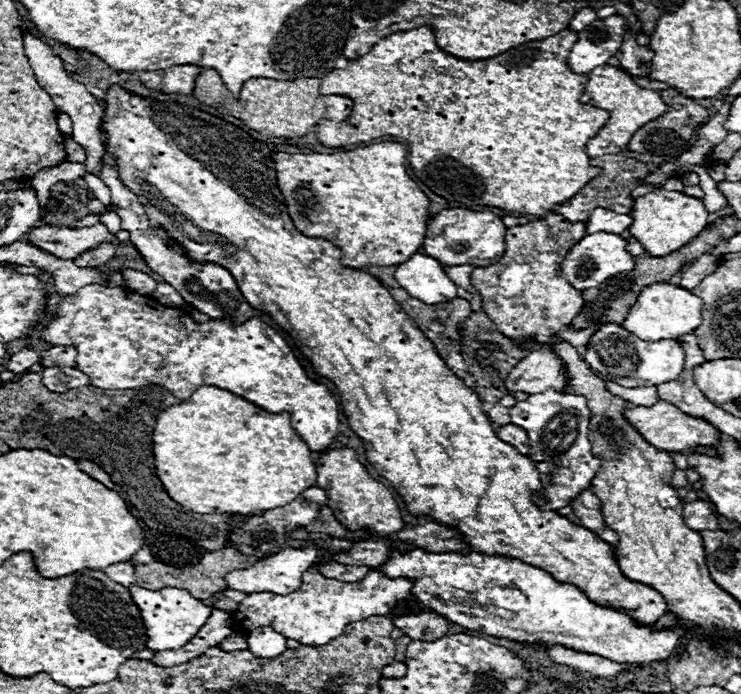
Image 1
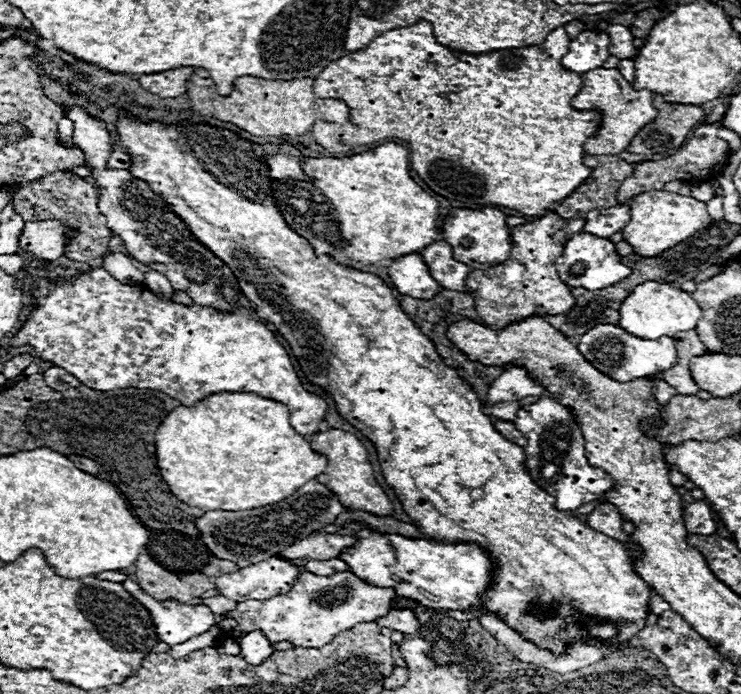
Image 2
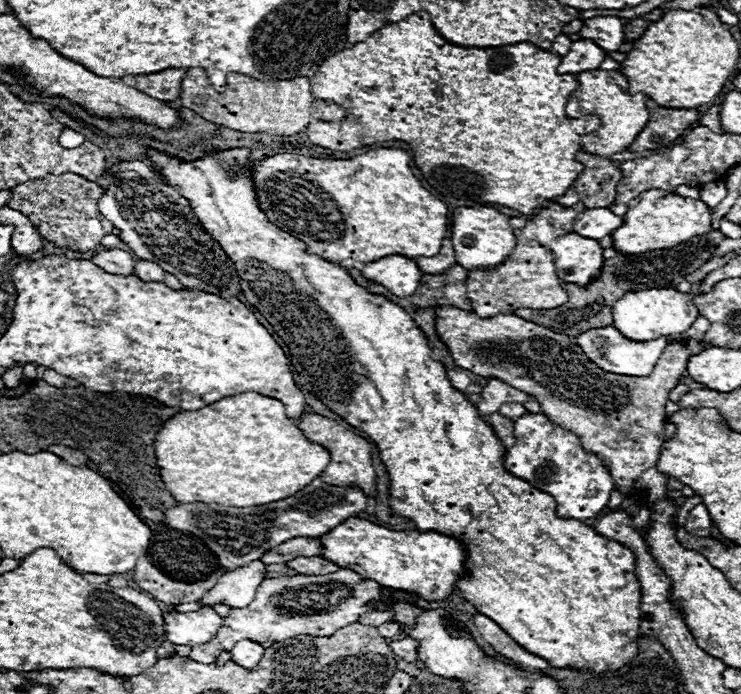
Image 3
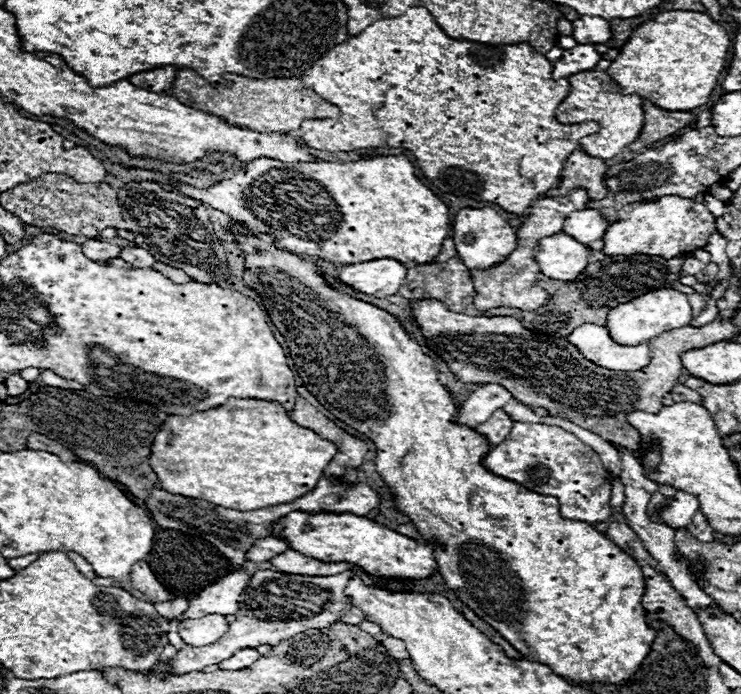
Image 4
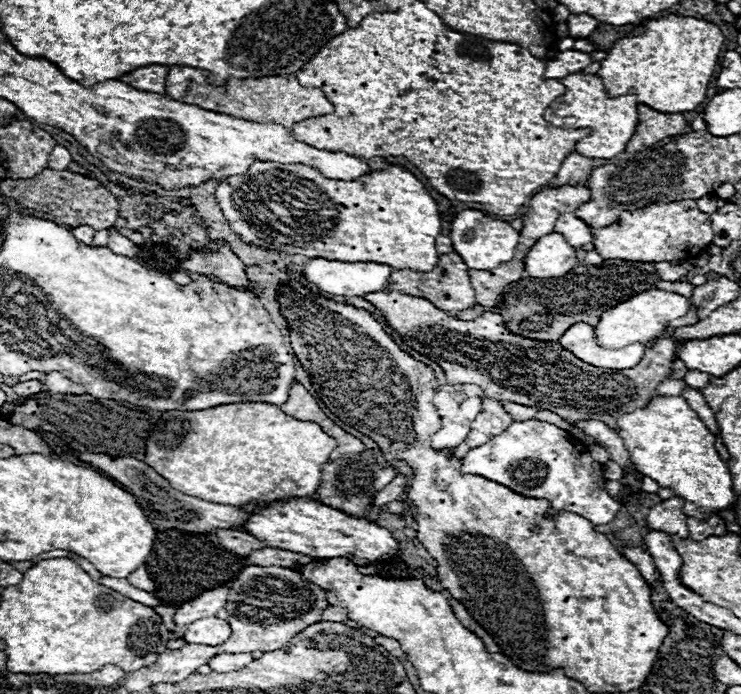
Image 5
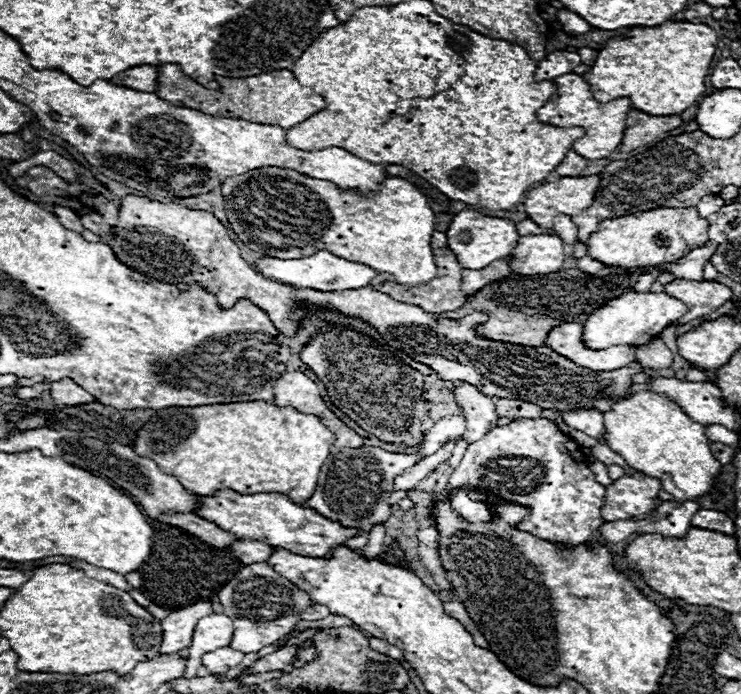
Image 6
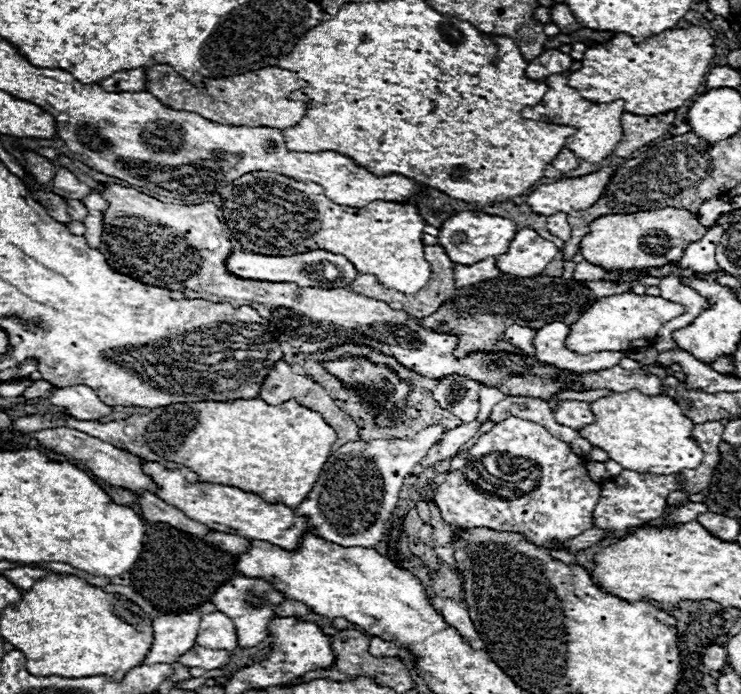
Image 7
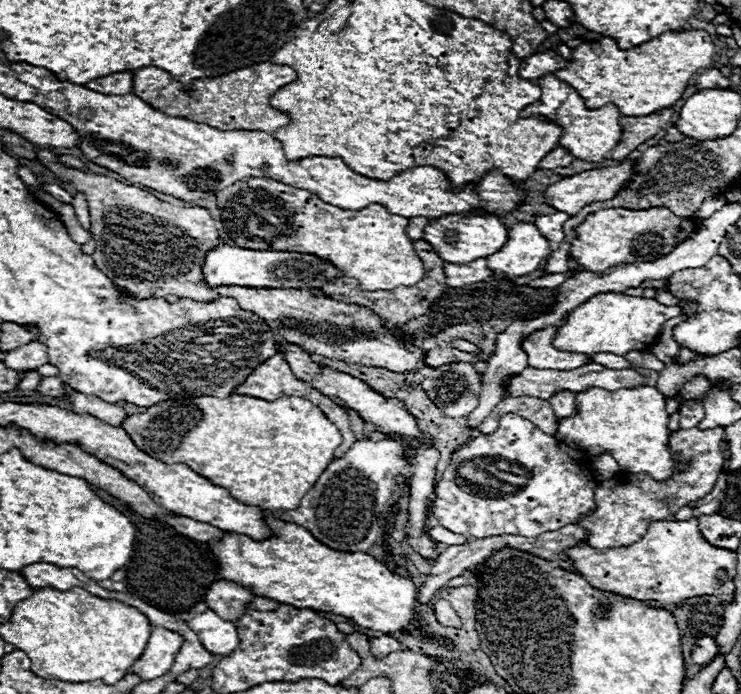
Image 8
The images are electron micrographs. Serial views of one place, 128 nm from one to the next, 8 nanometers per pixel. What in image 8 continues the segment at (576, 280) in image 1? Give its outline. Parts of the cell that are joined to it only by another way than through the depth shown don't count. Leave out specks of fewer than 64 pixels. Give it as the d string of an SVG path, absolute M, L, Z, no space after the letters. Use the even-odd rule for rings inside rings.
M518 222L508 228L508 242L504 250L486 258L486 264L494 272L508 276L526 276L540 268L542 260L550 254L550 242L530 222Z

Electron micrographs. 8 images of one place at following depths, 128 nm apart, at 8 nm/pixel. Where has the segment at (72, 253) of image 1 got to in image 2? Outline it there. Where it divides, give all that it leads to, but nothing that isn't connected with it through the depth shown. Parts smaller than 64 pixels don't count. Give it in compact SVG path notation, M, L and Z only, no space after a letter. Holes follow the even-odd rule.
M38 220L38 222L24 222L24 230L20 234L20 248L32 254L38 260L56 260L64 256L66 246L66 232L64 226L56 220Z

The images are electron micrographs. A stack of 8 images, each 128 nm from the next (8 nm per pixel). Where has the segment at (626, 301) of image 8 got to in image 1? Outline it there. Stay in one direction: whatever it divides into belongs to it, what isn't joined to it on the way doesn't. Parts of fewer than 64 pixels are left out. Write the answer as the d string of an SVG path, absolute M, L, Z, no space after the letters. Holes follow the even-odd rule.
M660 282L652 286L644 286L640 292L640 298L636 298L634 306L628 310L626 320L622 322L622 328L628 332L636 334L638 338L646 342L656 342L656 340L678 340L678 336L694 332L702 324L702 300L696 298L690 290Z

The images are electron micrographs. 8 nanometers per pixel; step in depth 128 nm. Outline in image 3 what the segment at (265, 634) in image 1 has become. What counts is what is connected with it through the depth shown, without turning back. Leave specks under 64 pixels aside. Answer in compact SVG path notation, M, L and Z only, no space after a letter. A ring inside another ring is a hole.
M242 640L242 642L238 642L230 650L230 654L232 654L232 662L236 662L238 666L242 666L242 668L254 668L260 662L260 658L262 658L264 648L258 642Z

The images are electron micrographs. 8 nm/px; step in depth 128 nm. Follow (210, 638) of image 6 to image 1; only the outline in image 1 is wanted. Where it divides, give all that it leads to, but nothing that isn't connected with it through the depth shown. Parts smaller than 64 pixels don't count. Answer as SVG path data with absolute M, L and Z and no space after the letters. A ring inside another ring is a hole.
M130 586L130 594L136 606L140 606L140 614L144 618L146 634L148 634L148 648L156 652L184 646L200 630L200 626L204 626L204 622L212 614L210 606L202 604L200 600L192 598L186 590L180 590L180 588L146 590L140 586Z

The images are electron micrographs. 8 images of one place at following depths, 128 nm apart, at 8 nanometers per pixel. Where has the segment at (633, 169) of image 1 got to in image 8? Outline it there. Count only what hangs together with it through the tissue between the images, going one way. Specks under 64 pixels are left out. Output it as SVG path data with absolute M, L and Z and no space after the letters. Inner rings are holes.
M560 146L552 152L546 154L544 160L540 160L540 168L544 170L554 170L554 168L564 168L564 166L570 166L574 162L572 154L568 154L568 150L560 150Z

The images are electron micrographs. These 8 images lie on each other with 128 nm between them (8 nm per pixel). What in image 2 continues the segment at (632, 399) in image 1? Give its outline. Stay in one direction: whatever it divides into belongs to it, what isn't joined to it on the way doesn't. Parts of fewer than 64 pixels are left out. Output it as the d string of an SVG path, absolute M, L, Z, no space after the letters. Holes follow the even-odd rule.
M660 380L660 382L656 382L654 394L656 394L656 398L662 402L662 406L664 406L664 402L670 402L670 398L676 396L676 388L672 388L672 386L668 386L666 382Z

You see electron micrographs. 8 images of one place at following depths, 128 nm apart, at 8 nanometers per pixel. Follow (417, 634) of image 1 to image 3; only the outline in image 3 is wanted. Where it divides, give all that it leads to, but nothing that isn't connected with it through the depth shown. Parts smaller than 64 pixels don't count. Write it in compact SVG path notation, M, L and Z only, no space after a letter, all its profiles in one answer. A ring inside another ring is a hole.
M372 612L372 614L362 614L358 618L360 624L368 624L368 626L380 626L384 622L390 622L392 620L392 612Z

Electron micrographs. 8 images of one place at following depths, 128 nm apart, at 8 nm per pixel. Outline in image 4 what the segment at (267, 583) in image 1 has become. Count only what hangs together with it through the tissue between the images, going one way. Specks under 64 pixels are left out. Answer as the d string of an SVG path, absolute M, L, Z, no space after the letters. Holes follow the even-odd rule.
M232 572L224 576L190 600L182 620L196 620L206 614L234 614L238 610L238 596L246 588L248 580L250 576L246 572Z

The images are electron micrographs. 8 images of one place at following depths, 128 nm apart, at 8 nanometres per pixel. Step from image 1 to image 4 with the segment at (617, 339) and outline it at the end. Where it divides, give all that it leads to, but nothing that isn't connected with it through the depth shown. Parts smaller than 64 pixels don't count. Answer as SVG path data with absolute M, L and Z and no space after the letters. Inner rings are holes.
M596 324L578 326L566 340L572 342L580 350L580 354L584 354L584 358L594 362L596 366L614 372L640 370L650 362L648 344L620 346L610 338L606 326L596 326Z

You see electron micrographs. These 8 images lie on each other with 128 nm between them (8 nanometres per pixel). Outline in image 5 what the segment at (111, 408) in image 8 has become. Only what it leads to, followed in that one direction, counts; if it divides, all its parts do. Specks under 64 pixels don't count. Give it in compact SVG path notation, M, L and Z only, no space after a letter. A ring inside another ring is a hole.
M48 372L46 380L44 380L44 388L50 394L86 394L84 386L68 380L66 376L58 374L58 372Z

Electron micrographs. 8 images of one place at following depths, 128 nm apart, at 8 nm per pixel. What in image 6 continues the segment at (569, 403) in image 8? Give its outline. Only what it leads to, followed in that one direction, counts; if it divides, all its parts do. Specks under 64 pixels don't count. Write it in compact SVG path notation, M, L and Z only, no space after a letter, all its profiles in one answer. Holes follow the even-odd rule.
M566 410L562 412L562 418L568 426L586 432L588 436L594 436L602 442L602 434L604 434L604 420L602 420L602 412L598 410Z

